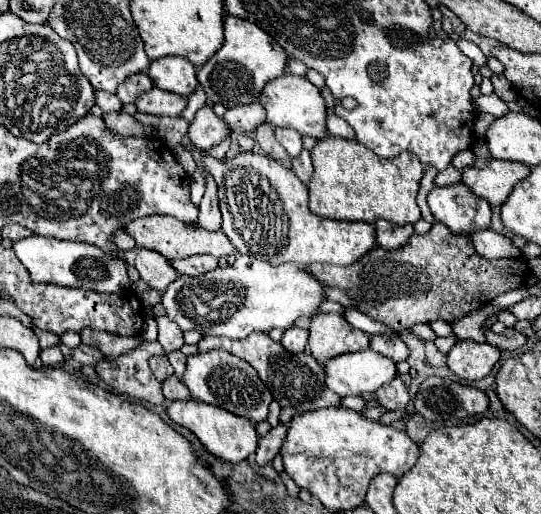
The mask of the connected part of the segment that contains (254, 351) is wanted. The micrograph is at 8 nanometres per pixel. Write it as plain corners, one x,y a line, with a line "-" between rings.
255,332
245,340
205,336
199,342
199,352
209,352
213,348
223,348
223,350
247,360
259,372
261,380
265,382
265,386
271,390
273,398
281,406
293,406
299,414
309,412
309,410
317,410
317,408
325,408
325,406
333,406
333,408
341,406
341,396
331,392
325,384
323,364
319,364
309,352
299,352
299,354
287,352
281,346
281,342
273,342
269,338
269,334
265,334
265,332

